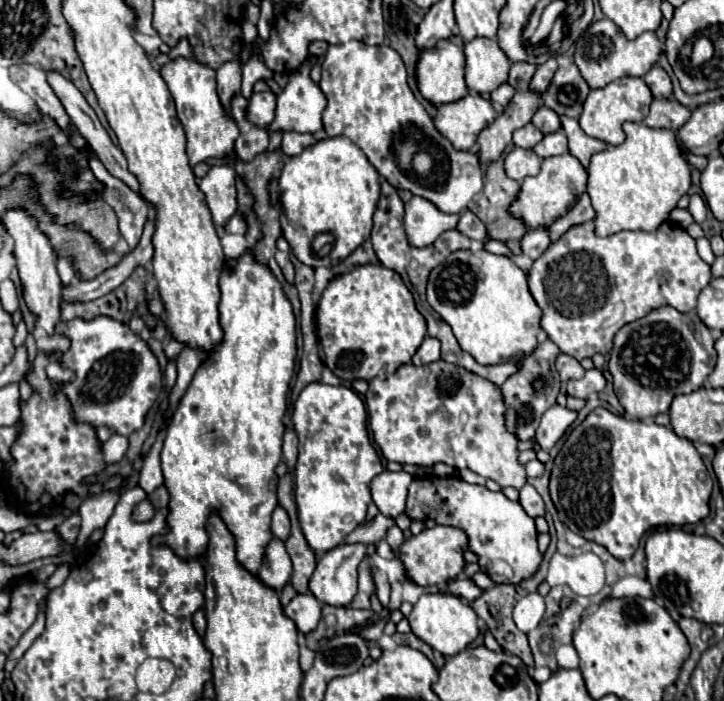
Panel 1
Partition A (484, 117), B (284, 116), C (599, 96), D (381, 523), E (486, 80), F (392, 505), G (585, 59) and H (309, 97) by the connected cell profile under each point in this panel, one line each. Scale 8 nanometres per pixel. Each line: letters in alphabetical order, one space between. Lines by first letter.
A
B H
C
D
E
F
G

